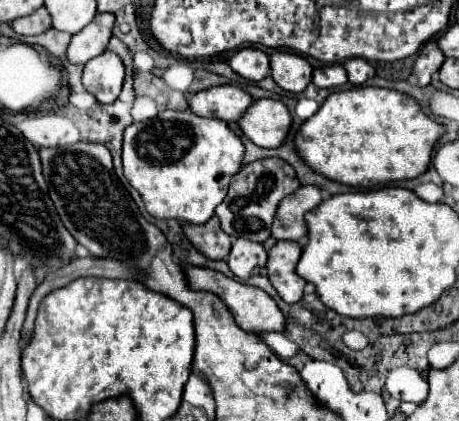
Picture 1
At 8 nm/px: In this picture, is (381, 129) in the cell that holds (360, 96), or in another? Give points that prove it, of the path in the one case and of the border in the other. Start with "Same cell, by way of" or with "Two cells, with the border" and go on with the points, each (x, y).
Same cell, by way of (380, 129)

